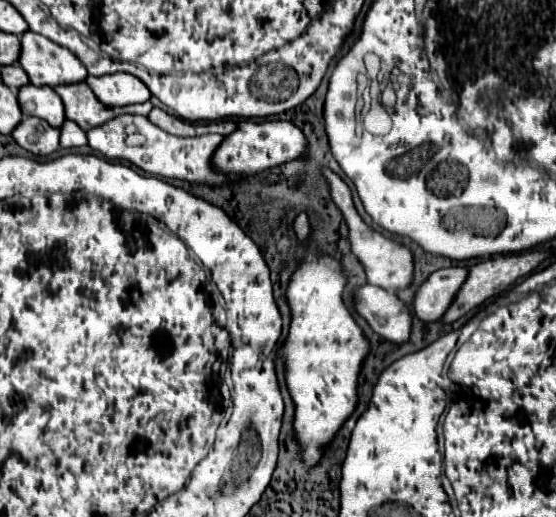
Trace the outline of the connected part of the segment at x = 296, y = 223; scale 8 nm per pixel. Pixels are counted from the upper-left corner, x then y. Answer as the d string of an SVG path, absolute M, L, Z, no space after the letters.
M299 214L299 216L293 220L293 228L295 228L297 240L299 240L299 242L305 242L305 240L311 236L311 226L309 226L309 220L307 220L307 214Z

